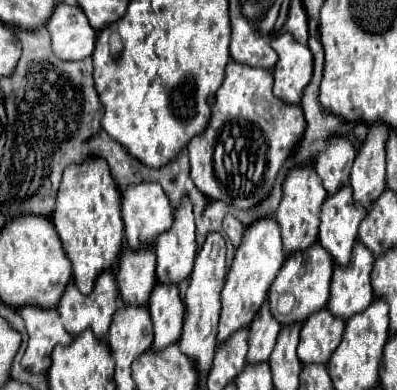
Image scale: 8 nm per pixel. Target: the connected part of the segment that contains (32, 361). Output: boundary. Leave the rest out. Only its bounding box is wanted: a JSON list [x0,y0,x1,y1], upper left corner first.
[20,306,74,372]

